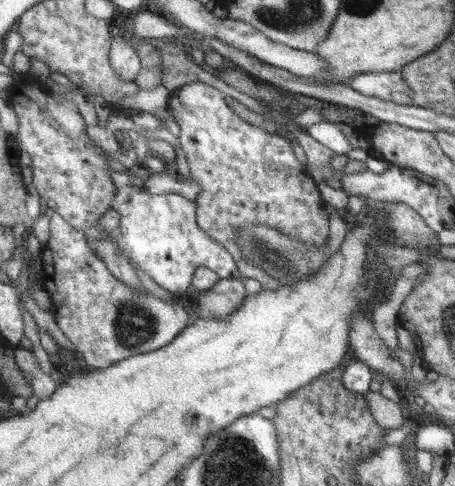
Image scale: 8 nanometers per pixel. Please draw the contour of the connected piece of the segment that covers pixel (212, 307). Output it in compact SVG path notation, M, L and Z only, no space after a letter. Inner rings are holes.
M220 278L210 290L200 293L198 301L200 316L226 317L234 309L238 309L246 295L248 292L240 278L232 280Z

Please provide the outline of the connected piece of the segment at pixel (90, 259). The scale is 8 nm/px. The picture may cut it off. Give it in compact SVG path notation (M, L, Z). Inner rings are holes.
M52 212L50 216L49 223L50 237L48 238L47 243L44 243L41 248L41 258L42 258L42 285L45 287L45 290L49 293L49 296L52 300L52 313L54 315L58 329L65 334L65 336L74 344L75 351L82 354L84 362L89 366L89 369L106 369L112 367L112 364L119 363L122 360L131 358L136 355L144 355L147 352L152 352L159 350L160 348L167 347L168 344L171 344L176 336L180 334L180 330L186 326L186 320L188 320L188 310L174 298L173 302L166 302L152 294L147 289L132 289L120 282L120 279L112 275L111 269L106 265L106 262L94 251L87 240L87 237L83 235L76 228L72 228L71 224L68 224L67 220L60 216L58 212Z

